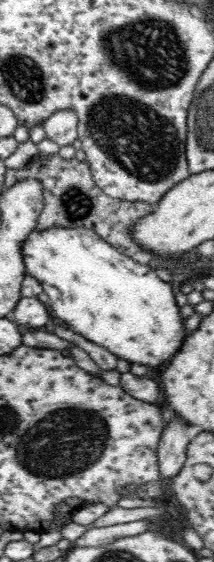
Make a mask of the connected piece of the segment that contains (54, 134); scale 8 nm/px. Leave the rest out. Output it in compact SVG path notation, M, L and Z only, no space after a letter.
M72 109L59 110L42 123L46 137L56 142L60 148L72 145L74 140L79 138L78 119L76 111Z

